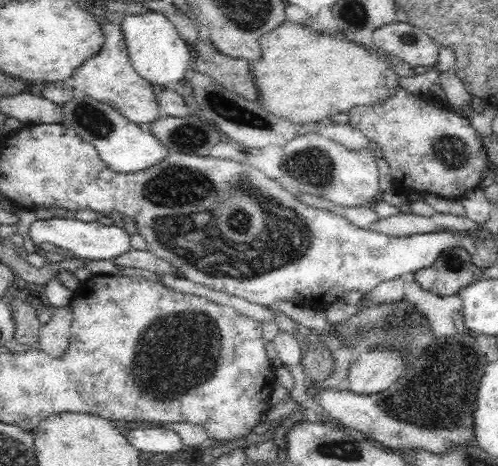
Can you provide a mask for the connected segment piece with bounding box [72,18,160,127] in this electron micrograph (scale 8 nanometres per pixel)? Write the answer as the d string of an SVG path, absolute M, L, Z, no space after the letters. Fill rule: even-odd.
M114 18L103 20L102 31L103 46L95 55L76 68L72 76L74 78L73 88L81 96L87 95L100 103L108 104L128 121L147 127L160 118L153 88L148 81L136 73L135 68L132 68L121 25L114 22Z

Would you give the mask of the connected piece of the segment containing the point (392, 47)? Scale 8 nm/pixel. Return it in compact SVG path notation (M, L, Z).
M390 23L373 32L372 42L382 54L387 52L410 64L432 67L439 47L421 28L410 23Z

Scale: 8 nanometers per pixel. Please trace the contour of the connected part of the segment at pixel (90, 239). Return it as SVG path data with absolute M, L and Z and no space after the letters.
M55 217L52 220L37 219L30 226L30 238L36 246L48 242L70 251L80 259L88 260L115 260L120 255L126 254L132 249L128 237L124 228L119 228L117 225L100 225L97 221L82 222L82 220Z

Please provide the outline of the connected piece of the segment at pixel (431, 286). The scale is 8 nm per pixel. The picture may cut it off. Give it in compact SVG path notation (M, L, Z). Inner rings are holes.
M461 243L447 248L428 268L414 272L413 278L426 292L452 296L482 276L480 269L472 263L471 255Z

